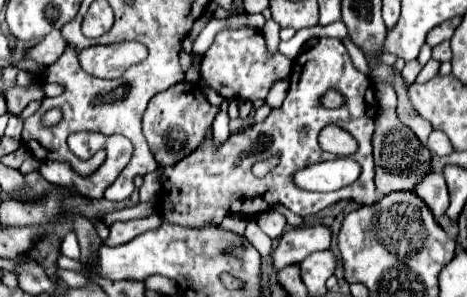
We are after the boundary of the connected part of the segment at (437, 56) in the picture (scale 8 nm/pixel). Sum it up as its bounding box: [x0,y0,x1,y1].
[433,41,451,63]

